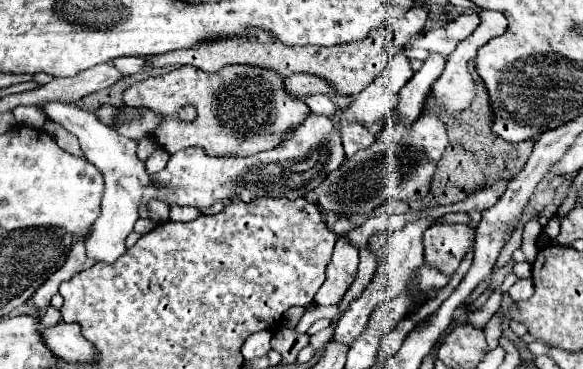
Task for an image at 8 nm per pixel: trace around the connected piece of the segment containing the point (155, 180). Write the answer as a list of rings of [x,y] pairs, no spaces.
[[[47,101],[39,105],[47,119],[63,125],[77,135],[85,159],[91,161],[105,179],[105,195],[101,201],[101,215],[93,223],[93,231],[87,237],[87,255],[93,261],[115,263],[125,251],[125,237],[133,231],[137,221],[137,205],[149,203],[149,199],[161,199],[177,205],[209,207],[215,201],[227,201],[233,195],[249,201],[253,197],[305,197],[313,191],[331,171],[335,171],[345,153],[341,149],[341,137],[337,127],[325,115],[309,115],[291,137],[277,149],[263,151],[251,157],[209,157],[197,147],[189,147],[171,155],[167,167],[157,175],[149,175],[145,163],[137,157],[137,143],[121,137],[97,119],[95,113],[79,109],[63,101]]]

